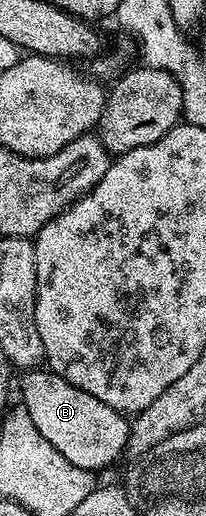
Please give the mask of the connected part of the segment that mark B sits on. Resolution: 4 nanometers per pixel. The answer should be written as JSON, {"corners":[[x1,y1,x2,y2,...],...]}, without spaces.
{"corners":[[48,368,30,369,24,376,20,401,31,412,39,436,47,440,68,462,84,470,101,472,117,455,125,454,129,445,129,427,126,415,113,410,103,400,95,400,87,392,75,388]]}

